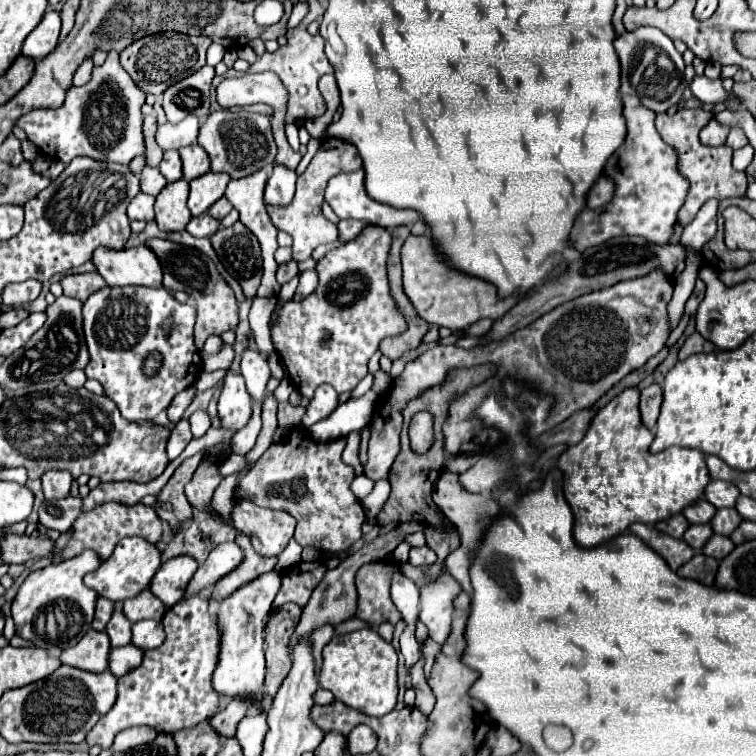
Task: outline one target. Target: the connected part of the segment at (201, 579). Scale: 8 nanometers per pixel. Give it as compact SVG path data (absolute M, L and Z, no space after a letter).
M224 542L212 550L212 554L206 558L204 564L196 570L192 576L192 582L188 582L188 590L184 598L190 598L192 594L202 592L204 588L208 590L214 586L222 576L232 572L240 562L242 562L242 550L234 542Z

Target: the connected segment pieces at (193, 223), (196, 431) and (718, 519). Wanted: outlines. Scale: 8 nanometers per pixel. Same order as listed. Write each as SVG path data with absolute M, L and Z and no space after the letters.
M200 214L192 218L186 226L186 230L196 238L210 238L218 228L220 228L220 222L208 214Z
M198 410L190 416L190 426L192 426L192 434L194 438L202 438L206 434L206 430L210 428L210 418L204 410Z
M722 508L712 518L712 530L716 534L730 536L732 530L736 530L736 526L740 526L740 522L742 522L742 518L740 518L740 514L738 514L736 508Z

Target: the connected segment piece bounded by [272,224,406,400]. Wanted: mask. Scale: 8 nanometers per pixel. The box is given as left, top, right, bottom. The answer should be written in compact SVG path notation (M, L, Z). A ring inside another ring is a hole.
M366 226L352 242L330 250L324 258L316 262L318 286L316 290L296 302L290 300L282 306L278 314L278 324L272 328L274 348L284 364L284 370L294 384L294 388L304 396L312 398L320 384L330 384L338 394L350 392L368 374L368 360L378 350L378 344L386 336L396 336L406 330L406 322L396 310L396 304L388 290L386 278L386 258L390 250L390 232L380 226Z

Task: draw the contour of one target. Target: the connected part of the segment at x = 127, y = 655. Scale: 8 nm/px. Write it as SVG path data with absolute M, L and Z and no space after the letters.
M128 644L128 646L124 646L124 648L112 648L110 650L110 672L116 676L116 678L120 678L120 676L124 676L124 674L128 674L130 670L134 670L136 666L140 666L140 662L142 662L142 650L140 648L136 648L136 646L132 646L132 644Z

